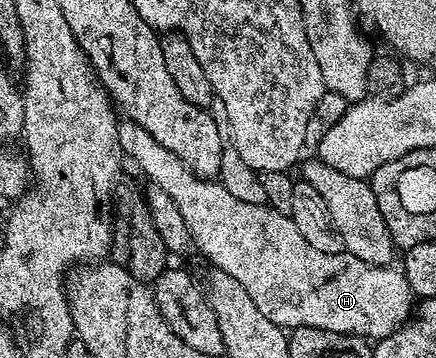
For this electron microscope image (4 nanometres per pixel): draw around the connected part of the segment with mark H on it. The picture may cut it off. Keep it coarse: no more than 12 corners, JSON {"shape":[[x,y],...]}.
{"shape":[[118,141],[194,247],[284,330],[374,342],[413,316],[395,266],[316,250],[290,216]]}

